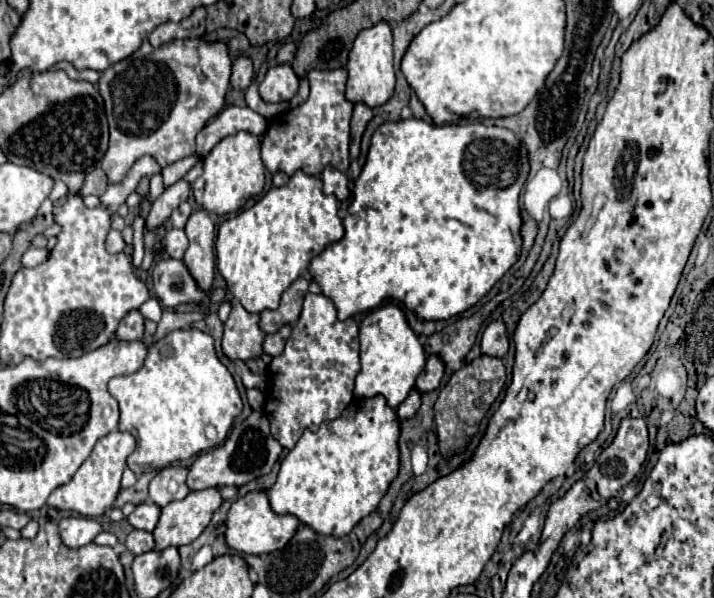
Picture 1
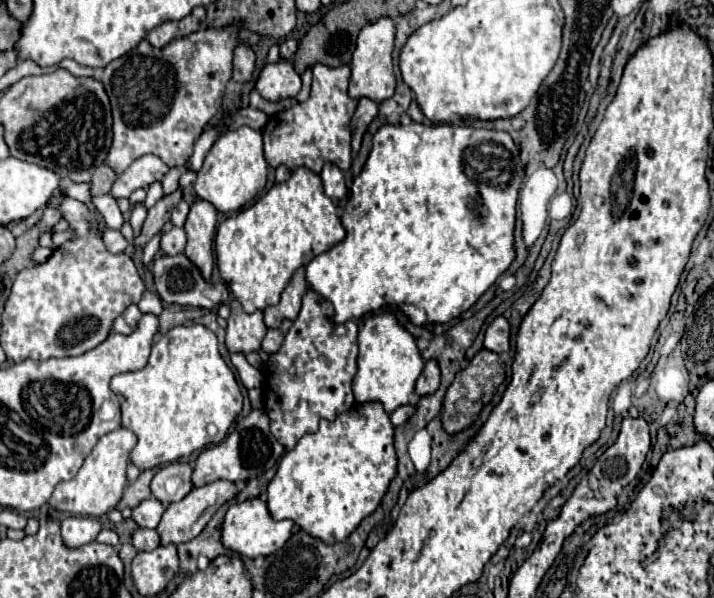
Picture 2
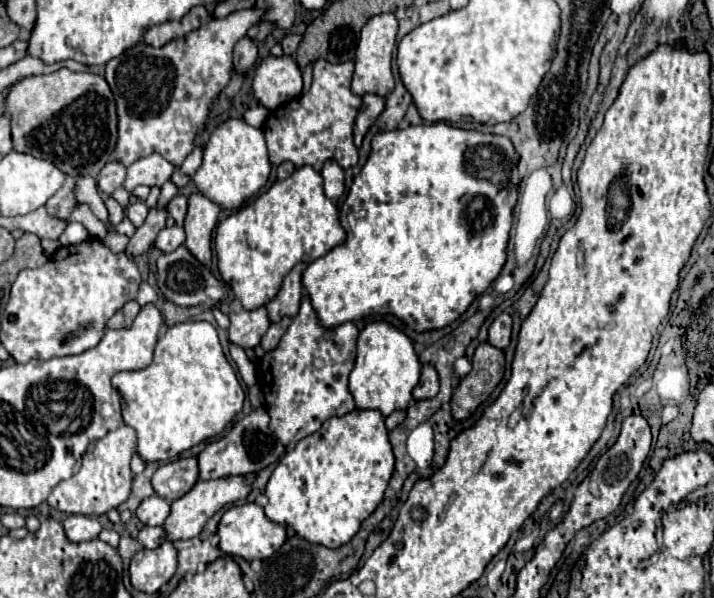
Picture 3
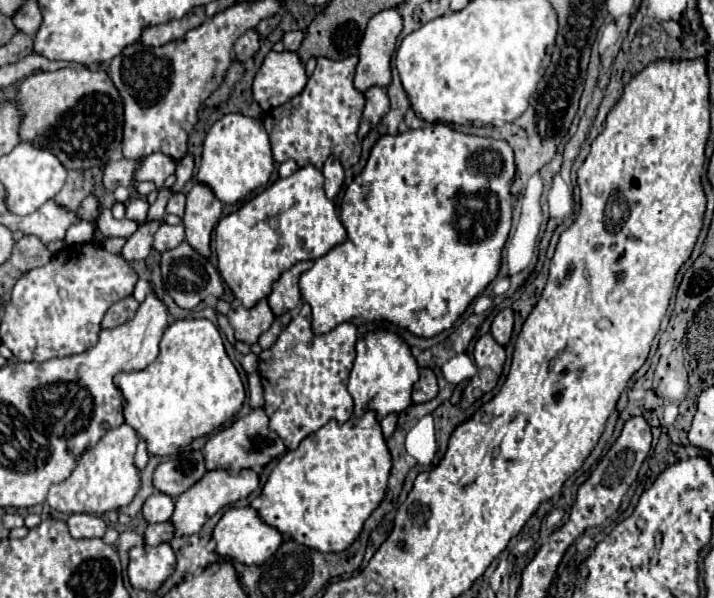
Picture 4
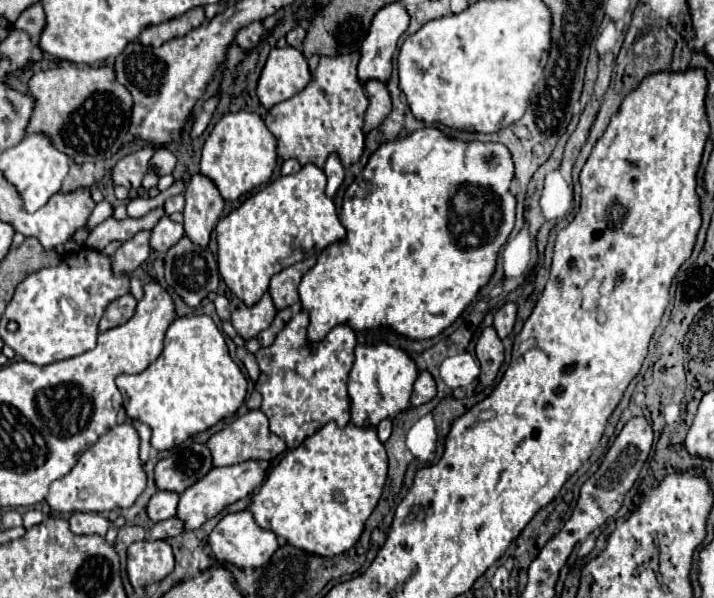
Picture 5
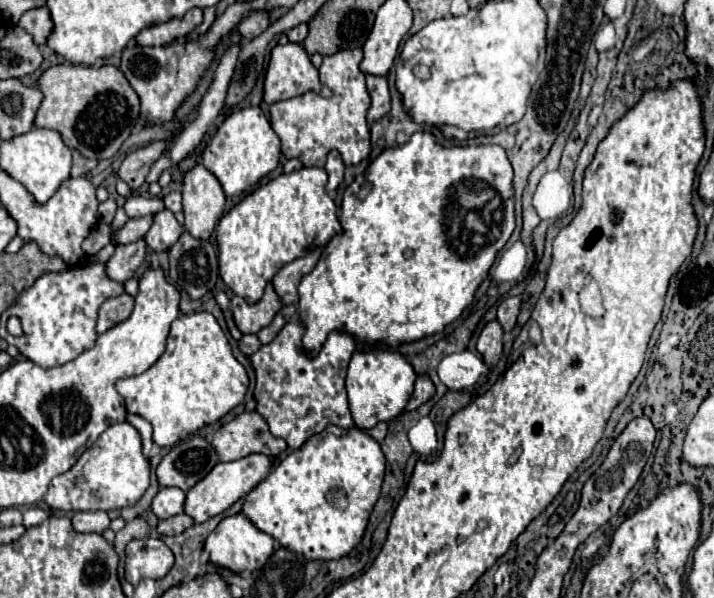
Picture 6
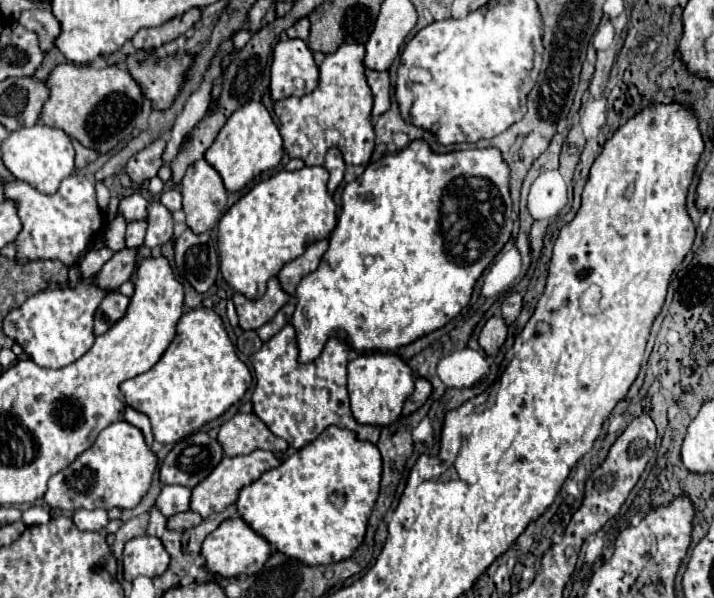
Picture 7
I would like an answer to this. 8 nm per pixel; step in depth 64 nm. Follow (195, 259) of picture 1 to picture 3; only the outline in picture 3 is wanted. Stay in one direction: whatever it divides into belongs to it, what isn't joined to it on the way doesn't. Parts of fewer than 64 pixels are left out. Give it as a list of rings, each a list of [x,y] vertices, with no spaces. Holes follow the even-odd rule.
[[[192,194],[188,198],[188,222],[184,220],[186,230],[186,248],[200,260],[202,264],[210,266],[212,260],[212,230],[218,224],[220,206],[208,200],[202,194]]]

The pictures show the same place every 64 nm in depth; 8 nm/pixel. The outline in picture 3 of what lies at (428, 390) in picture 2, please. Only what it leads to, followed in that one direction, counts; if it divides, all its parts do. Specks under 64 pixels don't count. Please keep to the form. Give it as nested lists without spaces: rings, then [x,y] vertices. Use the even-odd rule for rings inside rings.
[[[424,364],[424,366],[422,366],[420,382],[418,382],[418,386],[414,388],[412,396],[414,396],[414,400],[434,398],[434,396],[438,394],[438,386],[440,386],[440,382],[438,382],[438,372],[436,372],[436,368],[430,366],[430,364]]]

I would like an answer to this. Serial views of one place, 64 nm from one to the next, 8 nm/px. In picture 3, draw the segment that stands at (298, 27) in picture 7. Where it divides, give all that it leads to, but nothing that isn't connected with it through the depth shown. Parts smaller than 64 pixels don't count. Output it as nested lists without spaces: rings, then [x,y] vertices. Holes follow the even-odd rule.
[[[288,34],[280,44],[282,44],[282,50],[284,50],[286,56],[294,56],[294,54],[296,54],[296,48],[298,48],[298,44],[300,44],[300,36]]]

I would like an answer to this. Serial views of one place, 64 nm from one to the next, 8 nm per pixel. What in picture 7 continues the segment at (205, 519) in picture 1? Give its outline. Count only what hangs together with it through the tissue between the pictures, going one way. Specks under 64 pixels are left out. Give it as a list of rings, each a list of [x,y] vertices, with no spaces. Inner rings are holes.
[[[254,450],[252,454],[246,456],[234,456],[234,458],[224,458],[214,470],[212,476],[206,476],[196,488],[192,488],[192,504],[190,510],[198,512],[202,518],[208,518],[214,512],[222,512],[224,508],[228,508],[230,504],[234,504],[238,500],[240,488],[252,484],[254,480],[260,478],[260,474],[268,472],[270,468],[276,468],[280,464],[280,460],[266,450]]]

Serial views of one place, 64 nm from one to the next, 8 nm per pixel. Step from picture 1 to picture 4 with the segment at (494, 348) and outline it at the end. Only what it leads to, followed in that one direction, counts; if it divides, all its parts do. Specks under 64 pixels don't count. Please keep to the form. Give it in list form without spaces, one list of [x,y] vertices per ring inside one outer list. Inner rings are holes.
[[[504,308],[492,322],[492,328],[490,328],[490,334],[492,338],[500,344],[500,346],[506,346],[510,342],[510,336],[512,336],[512,324],[514,324],[514,314],[510,308]]]

